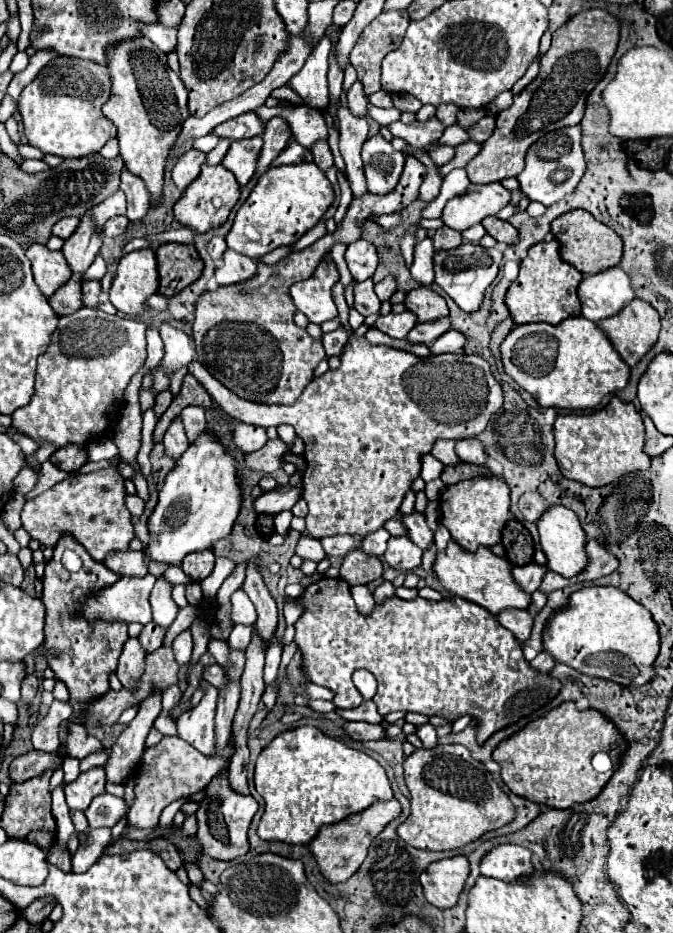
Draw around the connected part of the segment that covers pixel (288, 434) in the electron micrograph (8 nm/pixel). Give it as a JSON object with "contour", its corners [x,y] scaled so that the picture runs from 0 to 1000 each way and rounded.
{"contour":[[[418,454],[418,457],[412,457],[412,465],[415,465],[415,469],[418,469],[418,472],[426,476],[426,482],[432,484],[435,469],[441,469],[441,465],[438,465],[435,457],[429,457],[429,454]]]}

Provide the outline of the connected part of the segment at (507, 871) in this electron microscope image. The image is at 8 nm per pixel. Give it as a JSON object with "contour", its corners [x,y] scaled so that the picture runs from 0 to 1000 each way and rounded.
{"contour":[[[741,905],[730,909],[715,922],[715,937],[741,943],[768,943],[792,935],[789,913],[768,905]]]}

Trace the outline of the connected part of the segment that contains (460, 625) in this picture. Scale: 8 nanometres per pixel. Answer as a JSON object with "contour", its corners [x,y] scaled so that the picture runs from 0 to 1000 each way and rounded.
{"contour":[[[477,620],[474,624],[459,626],[444,641],[423,639],[423,643],[432,643],[450,652],[450,658],[435,669],[438,690],[447,699],[444,720],[459,731],[495,740],[495,755],[504,759],[530,759],[539,752],[536,742],[522,731],[522,722],[530,716],[542,716],[563,733],[554,752],[560,755],[566,767],[578,763],[623,763],[632,767],[679,772],[697,763],[709,770],[709,793],[718,797],[741,780],[768,774],[771,770],[813,755],[834,737],[831,729],[819,727],[816,722],[801,722],[786,714],[768,684],[756,680],[756,675],[750,675],[733,658],[685,641],[640,645],[623,639],[614,643],[581,639],[557,647],[557,665],[551,665],[530,656],[522,641],[522,630],[513,622]]]}

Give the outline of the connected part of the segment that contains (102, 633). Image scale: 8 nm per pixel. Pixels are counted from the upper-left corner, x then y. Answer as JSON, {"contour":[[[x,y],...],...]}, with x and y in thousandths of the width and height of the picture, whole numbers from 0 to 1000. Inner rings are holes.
{"contour":[[[91,577],[85,585],[79,587],[76,602],[67,602],[67,617],[64,617],[64,647],[70,652],[67,662],[67,688],[73,697],[73,716],[82,720],[82,727],[94,729],[103,735],[105,742],[105,757],[108,757],[108,772],[117,772],[117,757],[120,752],[132,752],[135,748],[144,748],[162,740],[162,722],[174,714],[174,705],[180,701],[180,695],[186,690],[189,671],[180,667],[156,669],[144,667],[144,671],[132,671],[120,660],[114,662],[117,645],[132,637],[135,632],[144,632],[150,628],[162,628],[174,624],[174,615],[162,609],[150,607],[147,602],[138,602],[135,594],[117,583],[108,581],[108,577]],[[100,587],[111,587],[117,598],[123,600],[123,607],[117,613],[103,613],[91,605],[91,596]]]}

